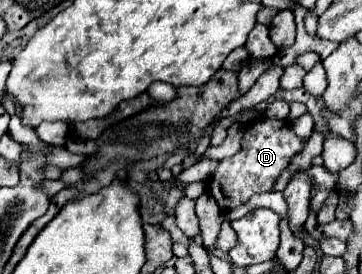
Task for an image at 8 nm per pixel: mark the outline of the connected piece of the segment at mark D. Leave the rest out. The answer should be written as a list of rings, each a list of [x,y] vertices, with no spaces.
[[[259,119],[247,125],[241,151],[235,157],[219,161],[215,175],[209,181],[209,193],[215,197],[221,211],[231,211],[243,203],[247,203],[253,195],[273,191],[279,175],[291,165],[291,159],[303,151],[307,145],[305,139],[297,137],[287,121],[279,119]]]

